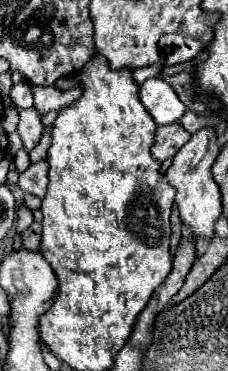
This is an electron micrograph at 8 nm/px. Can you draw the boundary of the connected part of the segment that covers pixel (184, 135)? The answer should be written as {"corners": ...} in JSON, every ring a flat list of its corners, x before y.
{"corners":[[168,124,168,126,158,126,154,146,152,146,152,156,158,162,164,162,166,158,174,158,174,154,184,146,184,142,190,140,190,134,178,124]]}

